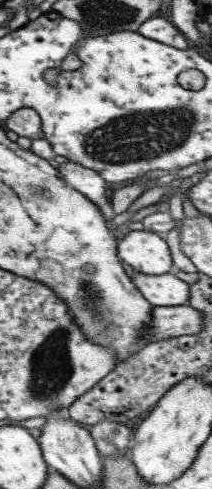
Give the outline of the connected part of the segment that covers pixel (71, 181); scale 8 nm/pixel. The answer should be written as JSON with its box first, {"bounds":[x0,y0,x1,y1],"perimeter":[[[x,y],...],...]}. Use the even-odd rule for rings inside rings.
{"bounds":[58,162,115,218],"perimeter":[[[68,162],[60,165],[58,173],[65,179],[66,185],[96,203],[104,218],[115,215],[110,198],[106,197],[107,182],[96,171]]]}

